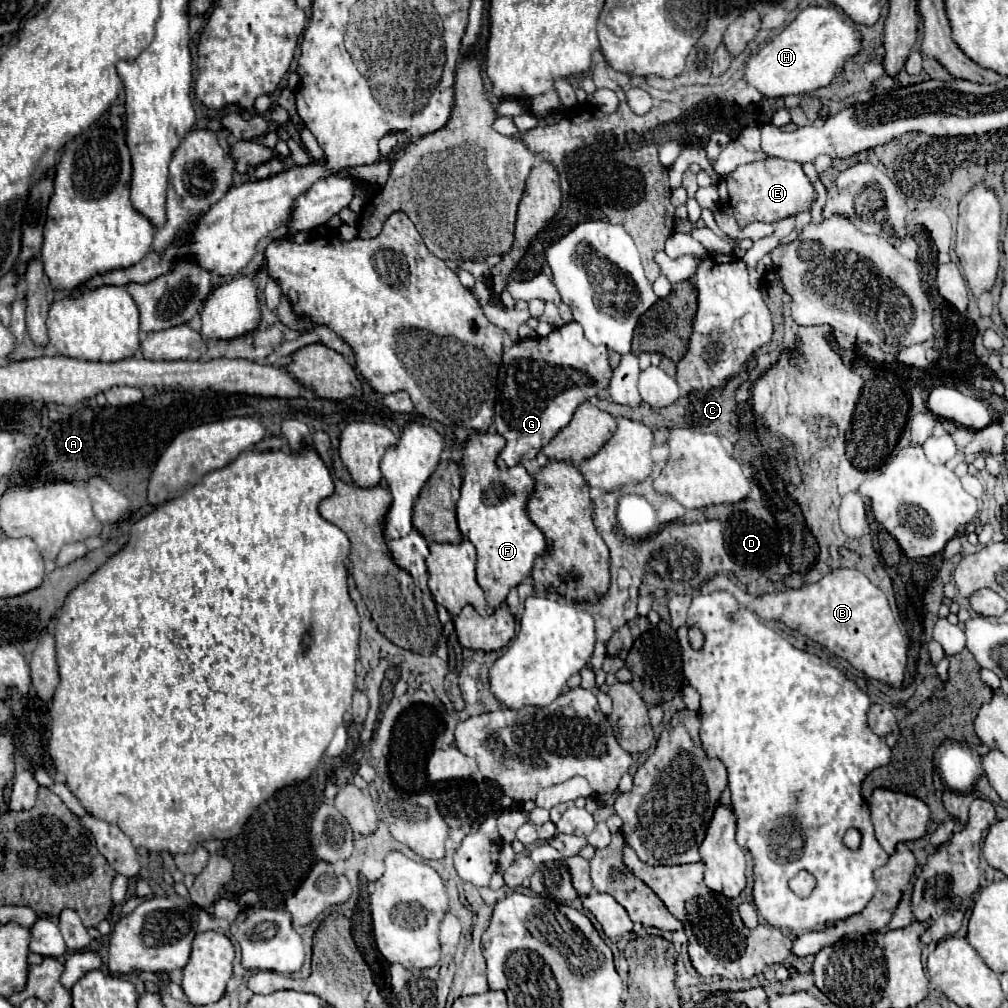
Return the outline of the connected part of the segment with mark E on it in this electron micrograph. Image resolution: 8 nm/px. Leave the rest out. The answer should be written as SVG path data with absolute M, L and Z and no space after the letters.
M767 158L741 164L731 174L725 174L721 180L725 182L723 190L727 190L725 198L727 206L731 208L729 212L731 216L735 216L741 228L745 228L751 222L779 222L799 212L807 212L817 200L815 188L803 172L803 166L799 162L789 162L781 158Z

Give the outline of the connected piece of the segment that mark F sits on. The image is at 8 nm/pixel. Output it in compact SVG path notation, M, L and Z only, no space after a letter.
M475 434L465 442L465 454L461 458L463 464L463 486L461 486L461 498L457 502L457 522L465 538L473 542L477 548L477 582L485 592L487 604L491 610L497 610L501 602L507 598L509 590L513 586L519 586L523 578L531 576L535 558L545 554L547 542L543 532L531 522L525 506L535 490L535 480L527 470L521 472L503 472L497 466L497 456L505 446L505 438L499 434Z

